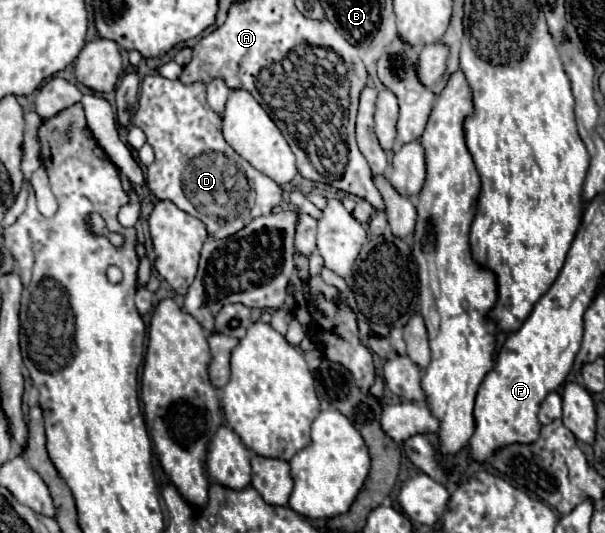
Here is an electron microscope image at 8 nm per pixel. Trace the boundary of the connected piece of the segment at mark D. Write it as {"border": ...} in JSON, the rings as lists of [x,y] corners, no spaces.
{"border":[[[160,74],[146,76],[140,86],[138,108],[132,122],[146,134],[146,142],[156,154],[154,162],[146,170],[146,184],[150,192],[158,200],[170,200],[180,210],[202,220],[208,228],[208,236],[228,238],[242,230],[252,218],[270,214],[272,208],[280,204],[282,188],[268,176],[254,170],[246,160],[242,160],[242,156],[234,152],[230,144],[226,144],[222,136],[222,118],[208,106],[204,84],[196,82],[186,86],[180,80],[168,80]]]}

